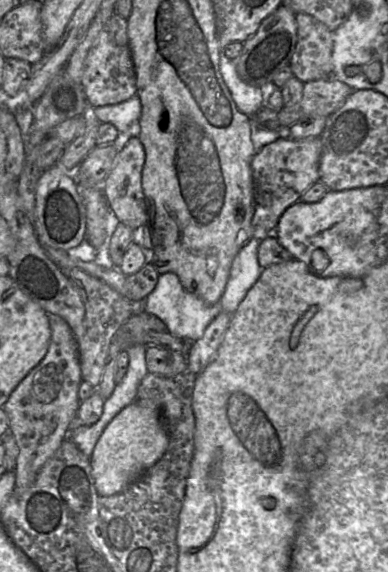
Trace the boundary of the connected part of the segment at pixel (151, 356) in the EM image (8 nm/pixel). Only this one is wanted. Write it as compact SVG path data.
M147 346L146 365L152 374L174 377L188 368L186 355L157 346Z

